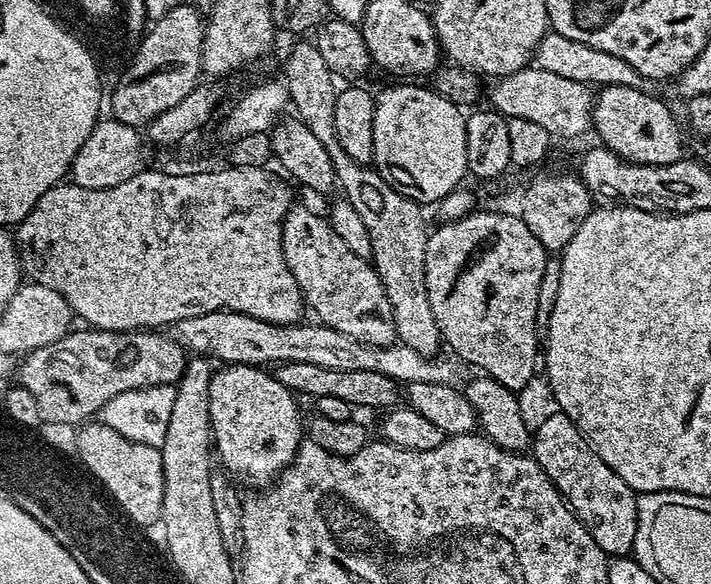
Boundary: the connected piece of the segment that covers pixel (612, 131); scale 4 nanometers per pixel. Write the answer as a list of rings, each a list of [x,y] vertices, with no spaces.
[[[606,86],[595,93],[591,127],[601,145],[631,164],[666,166],[685,155],[684,140],[672,112],[644,88]]]

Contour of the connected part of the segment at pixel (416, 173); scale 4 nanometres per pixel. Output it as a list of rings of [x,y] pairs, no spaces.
[[[396,82],[393,88],[375,93],[372,164],[398,194],[429,206],[457,191],[464,176],[469,175],[466,116],[461,105],[442,98],[431,87],[419,88],[416,84],[419,83]]]

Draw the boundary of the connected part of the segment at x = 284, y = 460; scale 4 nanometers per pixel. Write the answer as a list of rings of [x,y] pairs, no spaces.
[[[255,364],[217,367],[209,388],[212,439],[215,455],[230,477],[264,486],[292,463],[302,443],[302,420],[300,424],[300,408],[295,399],[293,391],[263,367]]]

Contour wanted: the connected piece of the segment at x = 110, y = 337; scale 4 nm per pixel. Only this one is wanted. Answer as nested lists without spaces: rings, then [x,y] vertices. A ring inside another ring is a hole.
[[[81,328],[82,330],[75,329],[63,336],[56,343],[52,343],[50,346],[40,347],[36,351],[27,353],[21,360],[23,360],[21,366],[19,363],[16,375],[18,374],[19,385],[30,391],[30,394],[34,395],[35,402],[38,403],[41,419],[46,423],[60,424],[62,426],[68,426],[70,424],[79,425],[88,419],[91,419],[94,415],[97,415],[100,408],[110,400],[110,398],[117,397],[119,393],[128,393],[130,390],[149,388],[154,385],[175,385],[181,379],[187,363],[187,355],[185,349],[181,348],[171,337],[158,333],[154,330],[137,330],[134,332],[116,332],[116,331],[102,331],[100,329],[93,328]]]

